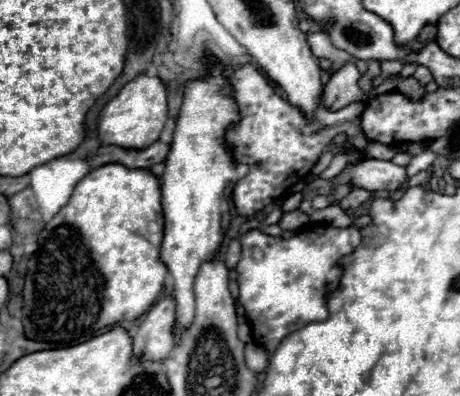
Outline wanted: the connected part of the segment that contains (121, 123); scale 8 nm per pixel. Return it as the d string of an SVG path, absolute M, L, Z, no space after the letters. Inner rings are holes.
M140 73L132 81L128 81L122 91L106 103L98 121L98 135L104 145L118 145L128 149L144 149L158 141L164 123L168 119L168 95L166 85L160 77L150 77Z

